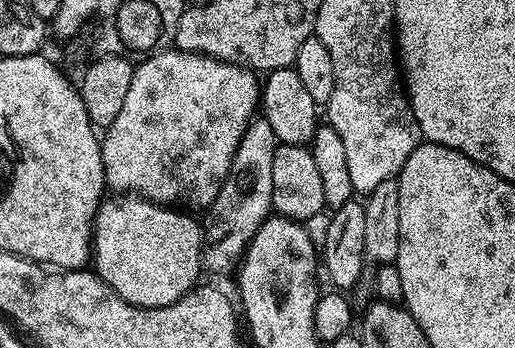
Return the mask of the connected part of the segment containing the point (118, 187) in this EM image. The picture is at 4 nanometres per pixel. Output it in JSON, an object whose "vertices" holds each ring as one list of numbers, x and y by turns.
{"vertices":[[161,49,141,59,144,60,141,63,137,62,133,66,130,89,126,92,126,98,118,117,114,117,114,121,102,135,100,152,104,162,104,182,113,192,139,195,141,199,148,199,152,203,175,205,180,209,196,209,192,207,207,209,212,206,214,197,218,197,218,189,222,189,222,185,226,181,228,170,234,161,234,153,238,149,242,133,246,133,248,124,252,122,258,108,261,106,261,80,258,78,257,72,247,67,242,67,239,63,227,63,224,59,212,59,209,55,195,55,189,51]]}

